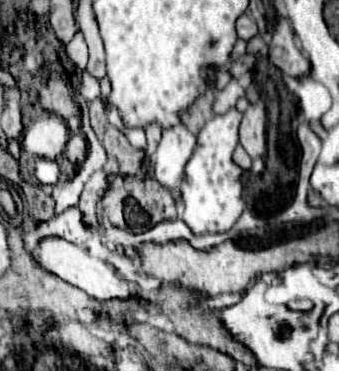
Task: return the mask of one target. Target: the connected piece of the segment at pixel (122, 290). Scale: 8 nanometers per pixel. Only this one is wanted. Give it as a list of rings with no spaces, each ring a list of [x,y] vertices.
[[[52,237],[52,239],[40,241],[38,249],[32,251],[32,259],[34,259],[34,263],[40,269],[58,275],[60,279],[64,279],[66,283],[70,283],[70,285],[86,291],[94,299],[100,299],[100,301],[110,299],[110,297],[124,297],[126,299],[126,297],[134,295],[134,291],[130,289],[130,285],[124,279],[120,279],[110,265],[106,265],[104,261],[100,261],[96,257],[90,257],[82,247],[78,247],[78,245],[74,245],[74,243],[66,241],[66,239]]]

